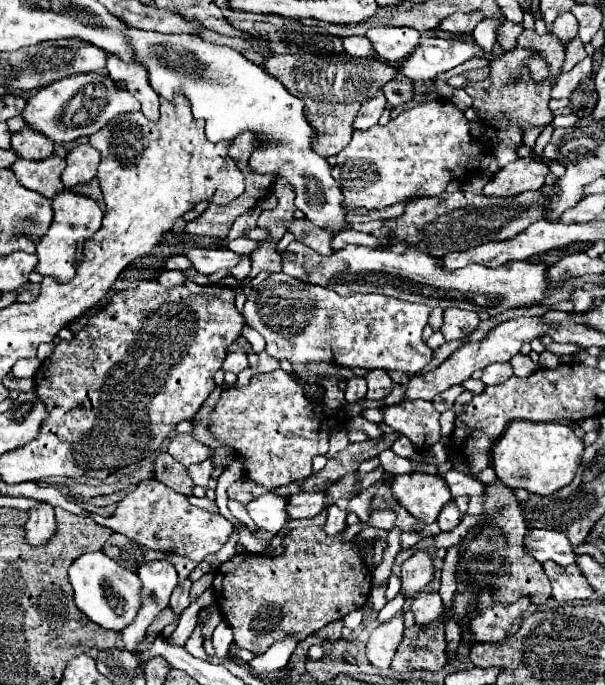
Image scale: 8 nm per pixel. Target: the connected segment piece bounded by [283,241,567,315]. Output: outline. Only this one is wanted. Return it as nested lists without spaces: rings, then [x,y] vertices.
[[[293,241],[283,253],[283,273],[307,283],[323,285],[339,295],[379,293],[413,303],[431,305],[431,307],[443,307],[443,309],[459,307],[487,315],[497,315],[503,313],[505,309],[513,309],[521,305],[533,307],[549,299],[567,282],[565,279],[551,281],[547,277],[547,265],[531,263],[531,261],[511,261],[499,267],[487,267],[475,263],[463,269],[455,269],[455,273],[447,273],[447,269],[441,269],[439,261],[441,261],[439,257],[419,253],[415,245],[407,245],[405,241],[387,243],[375,249],[363,245],[347,245],[345,249],[339,249],[329,257],[315,253],[311,247],[303,245],[301,241]]]

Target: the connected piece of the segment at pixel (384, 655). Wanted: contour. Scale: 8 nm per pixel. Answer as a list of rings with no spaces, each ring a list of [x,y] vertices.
[[[399,613],[391,621],[381,623],[377,629],[373,629],[373,633],[367,641],[367,657],[375,667],[379,667],[379,669],[389,667],[399,643],[403,641],[403,631],[405,631],[403,617],[405,617],[405,613]]]

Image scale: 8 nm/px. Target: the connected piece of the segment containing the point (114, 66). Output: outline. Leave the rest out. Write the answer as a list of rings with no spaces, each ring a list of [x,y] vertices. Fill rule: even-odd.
[[[111,55],[107,59],[107,73],[115,81],[123,81],[125,89],[141,103],[141,111],[149,121],[159,119],[159,95],[149,85],[147,71],[139,63],[125,63],[119,57]]]

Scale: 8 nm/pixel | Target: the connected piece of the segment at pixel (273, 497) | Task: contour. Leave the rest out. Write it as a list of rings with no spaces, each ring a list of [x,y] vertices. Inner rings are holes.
[[[265,493],[265,495],[249,501],[245,505],[245,509],[259,529],[279,533],[279,529],[283,527],[285,519],[287,519],[285,505],[287,505],[287,497],[281,497],[277,493]]]

